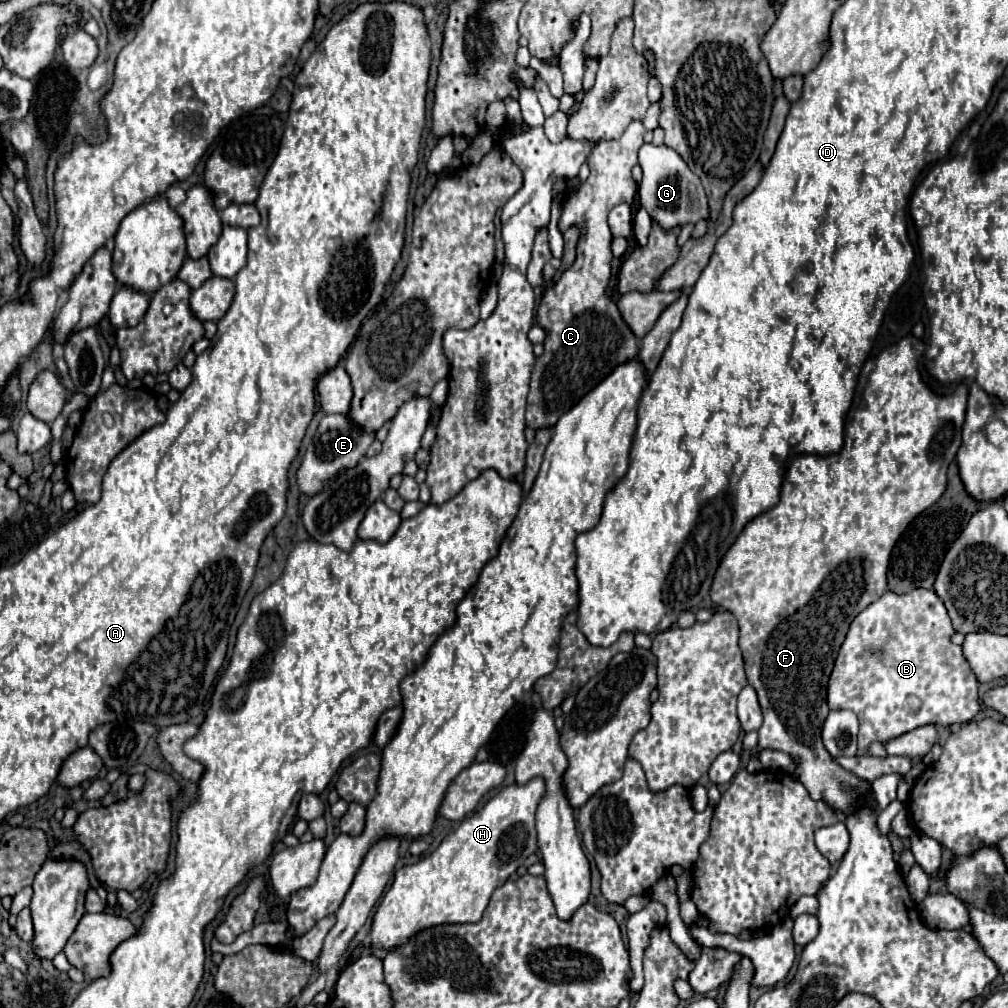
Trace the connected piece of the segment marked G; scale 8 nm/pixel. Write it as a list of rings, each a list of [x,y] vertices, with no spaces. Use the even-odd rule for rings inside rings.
[[[644,143],[640,147],[640,167],[644,171],[644,179],[640,183],[640,203],[646,207],[650,217],[658,221],[664,229],[672,229],[676,225],[698,223],[700,219],[710,219],[708,197],[700,183],[700,177],[688,169],[686,161],[668,145]]]

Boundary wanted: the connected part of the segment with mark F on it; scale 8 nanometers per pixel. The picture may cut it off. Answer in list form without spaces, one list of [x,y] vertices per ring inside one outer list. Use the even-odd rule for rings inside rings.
[[[906,337],[900,343],[884,349],[878,357],[868,359],[862,367],[862,373],[858,377],[858,387],[854,393],[854,401],[852,407],[848,411],[846,417],[846,431],[844,431],[844,447],[840,453],[834,455],[826,455],[826,457],[818,457],[818,455],[798,455],[792,459],[784,483],[782,483],[782,493],[780,493],[780,503],[776,507],[772,507],[770,511],[758,515],[756,519],[752,519],[744,531],[738,535],[738,539],[734,541],[734,545],[728,549],[728,553],[724,555],[712,589],[710,589],[710,597],[716,605],[724,607],[726,611],[730,611],[738,623],[740,623],[740,649],[744,653],[744,665],[746,665],[746,677],[748,683],[756,689],[758,693],[758,701],[762,707],[762,715],[764,715],[764,725],[758,729],[758,747],[754,751],[752,761],[758,763],[758,755],[764,749],[778,749],[784,753],[790,753],[796,757],[798,767],[794,771],[794,775],[798,777],[800,783],[804,783],[804,787],[810,791],[812,799],[824,799],[826,803],[830,803],[834,809],[840,809],[844,813],[852,813],[856,809],[856,797],[864,791],[870,789],[870,783],[844,771],[840,765],[836,765],[830,757],[830,753],[826,753],[822,741],[820,741],[820,731],[822,725],[828,717],[828,703],[826,703],[826,695],[828,695],[828,677],[832,673],[832,665],[836,661],[836,653],[840,651],[840,645],[848,633],[848,625],[852,623],[852,617],[856,617],[856,613],[860,613],[862,609],[866,609],[872,601],[876,601],[876,597],[880,597],[888,587],[886,587],[886,573],[888,573],[888,563],[890,563],[890,555],[892,549],[898,541],[898,537],[902,535],[902,531],[910,525],[910,521],[920,515],[924,509],[928,509],[930,505],[934,505],[940,495],[946,489],[946,469],[948,465],[954,461],[956,451],[962,443],[960,431],[962,431],[962,423],[964,423],[964,413],[966,413],[966,397],[968,397],[968,387],[966,385],[958,385],[954,389],[954,393],[950,395],[934,395],[920,379],[919,363],[924,356],[925,344],[916,337]],[[846,565],[852,567],[852,581],[844,571]]]

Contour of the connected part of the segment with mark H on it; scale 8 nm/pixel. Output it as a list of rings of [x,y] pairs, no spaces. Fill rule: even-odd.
[[[532,779],[522,787],[512,785],[500,789],[496,797],[448,835],[434,853],[414,865],[398,869],[372,921],[372,955],[384,959],[392,949],[406,945],[418,931],[428,927],[444,923],[478,923],[492,891],[536,851],[534,813],[542,793],[542,779]]]

